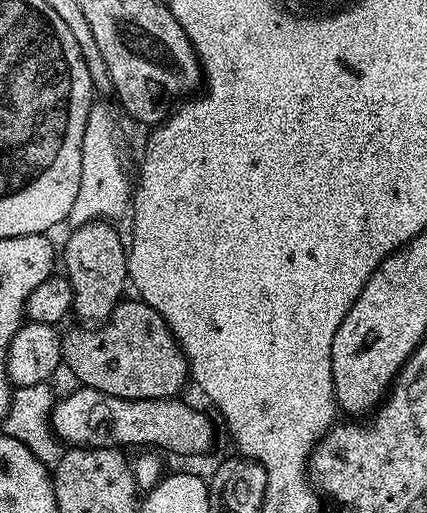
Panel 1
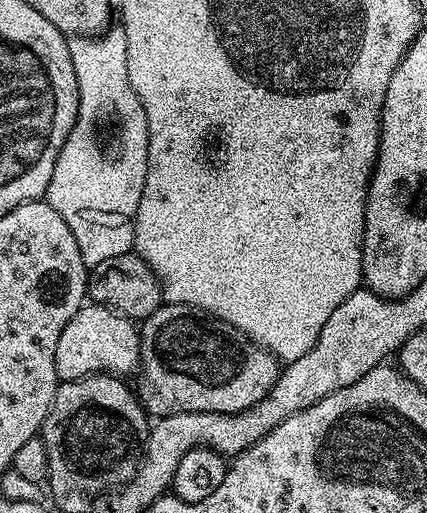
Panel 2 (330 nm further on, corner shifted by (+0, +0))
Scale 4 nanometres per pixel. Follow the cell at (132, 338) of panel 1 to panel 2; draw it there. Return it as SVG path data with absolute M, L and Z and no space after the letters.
M161 303L154 314L150 314L139 325L140 334L140 366L138 377L140 376L140 388L138 387L138 399L144 406L145 412L149 417L159 418L161 416L173 416L179 412L241 412L266 398L274 386L274 382L279 378L282 371L281 361L276 359L273 352L267 352L261 344L255 344L247 336L242 335L234 326L230 326L225 320L218 319L217 316L211 316L208 312L203 312L200 308L195 308L189 304L170 304Z

